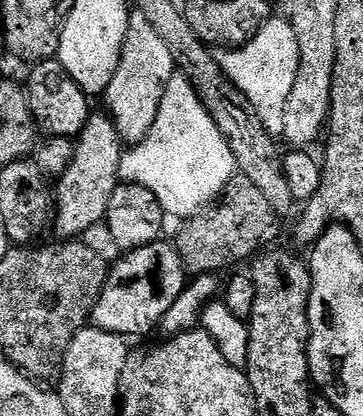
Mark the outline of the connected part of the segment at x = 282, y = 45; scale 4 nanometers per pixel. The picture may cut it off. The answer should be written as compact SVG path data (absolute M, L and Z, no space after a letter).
M281 16L270 18L246 46L226 49L219 61L222 72L254 106L267 133L283 135L283 108L287 108L287 96L291 96L291 84L295 84L299 72L299 46L288 20Z

